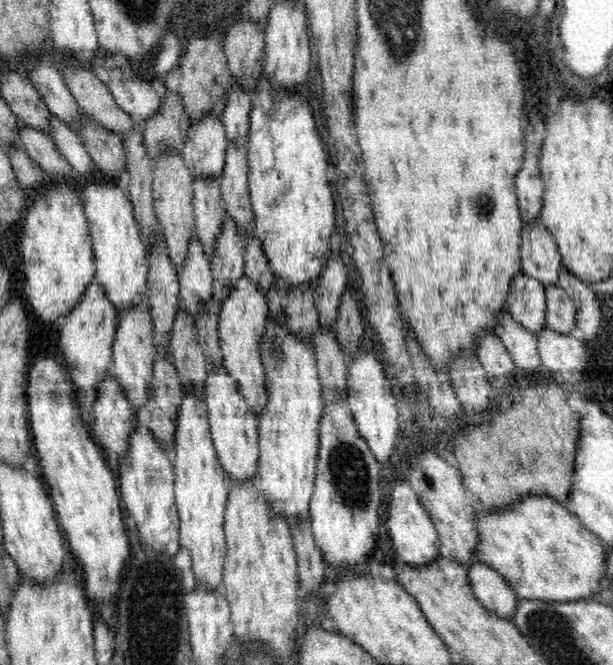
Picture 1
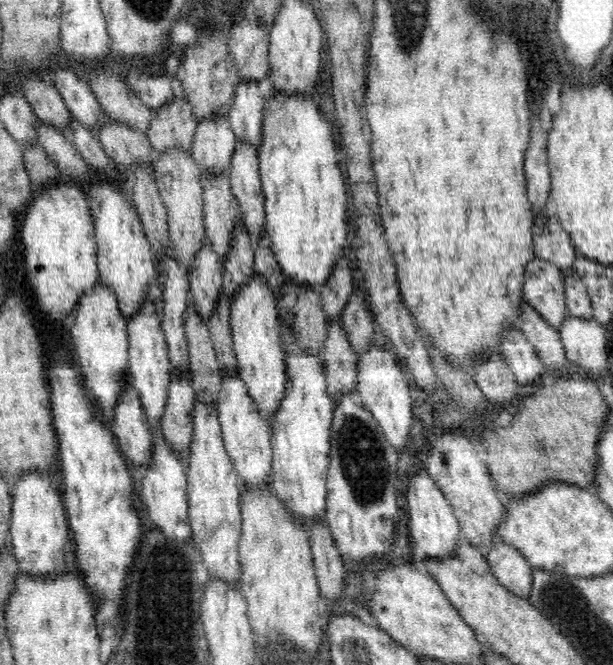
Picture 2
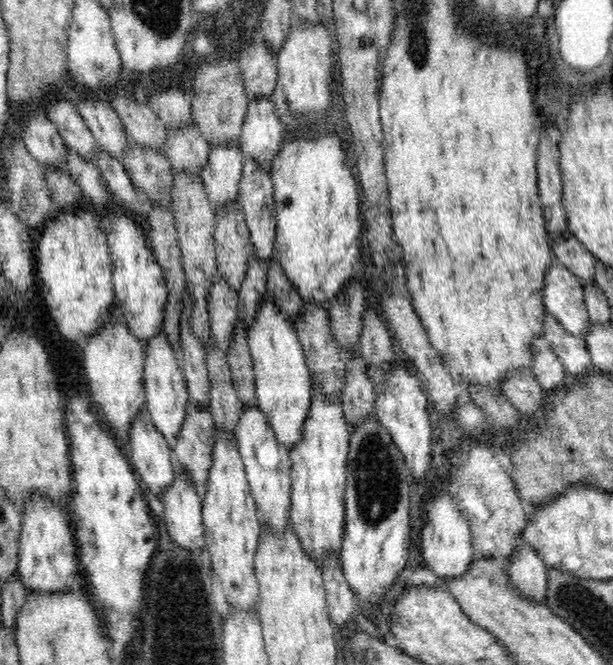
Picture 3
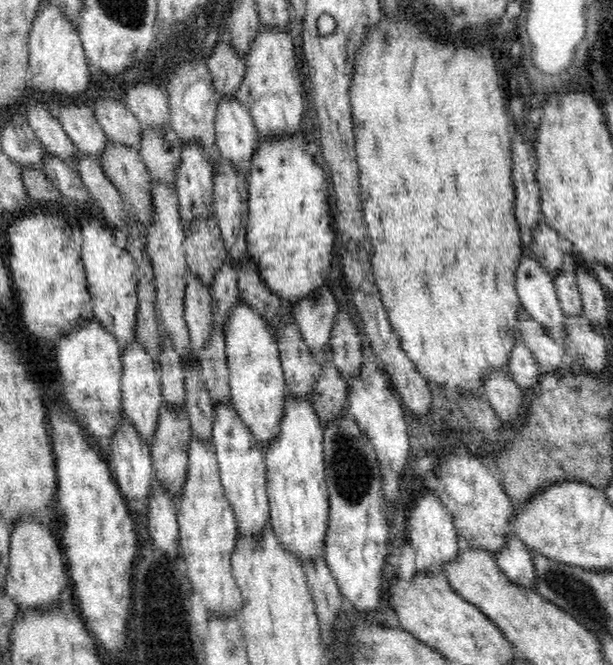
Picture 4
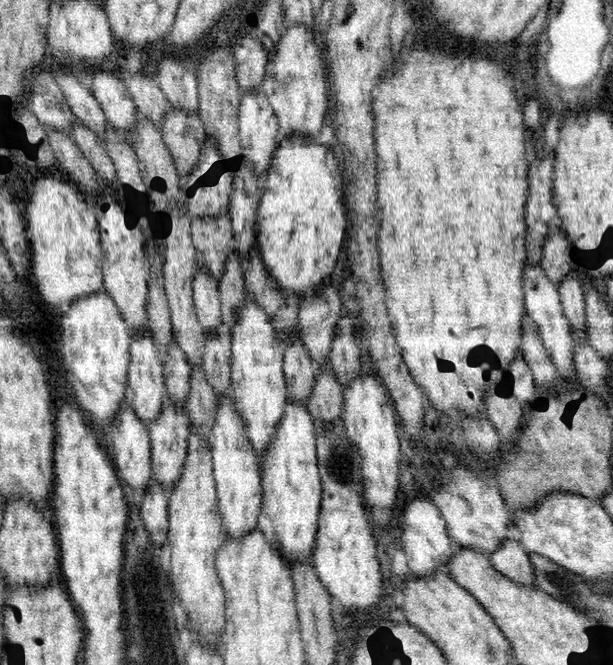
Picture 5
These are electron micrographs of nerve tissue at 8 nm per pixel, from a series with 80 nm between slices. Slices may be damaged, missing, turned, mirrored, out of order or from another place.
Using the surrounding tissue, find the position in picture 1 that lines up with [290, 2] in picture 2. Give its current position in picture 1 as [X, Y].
[286, 25]

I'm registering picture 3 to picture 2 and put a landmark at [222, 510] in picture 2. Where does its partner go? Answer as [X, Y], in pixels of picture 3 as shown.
[236, 515]

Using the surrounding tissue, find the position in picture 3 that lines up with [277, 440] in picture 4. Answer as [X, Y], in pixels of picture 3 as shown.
[307, 463]

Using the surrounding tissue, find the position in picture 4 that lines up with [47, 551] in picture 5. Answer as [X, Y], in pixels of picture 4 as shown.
[61, 592]

